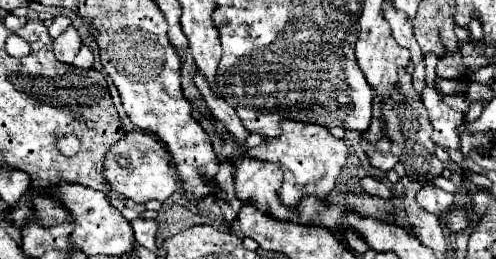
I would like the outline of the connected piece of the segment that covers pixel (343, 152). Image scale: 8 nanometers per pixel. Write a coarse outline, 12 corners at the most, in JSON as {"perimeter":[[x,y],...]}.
{"perimeter":[[284,121],[248,149],[284,169],[280,199],[328,197],[348,147],[322,125]]}

